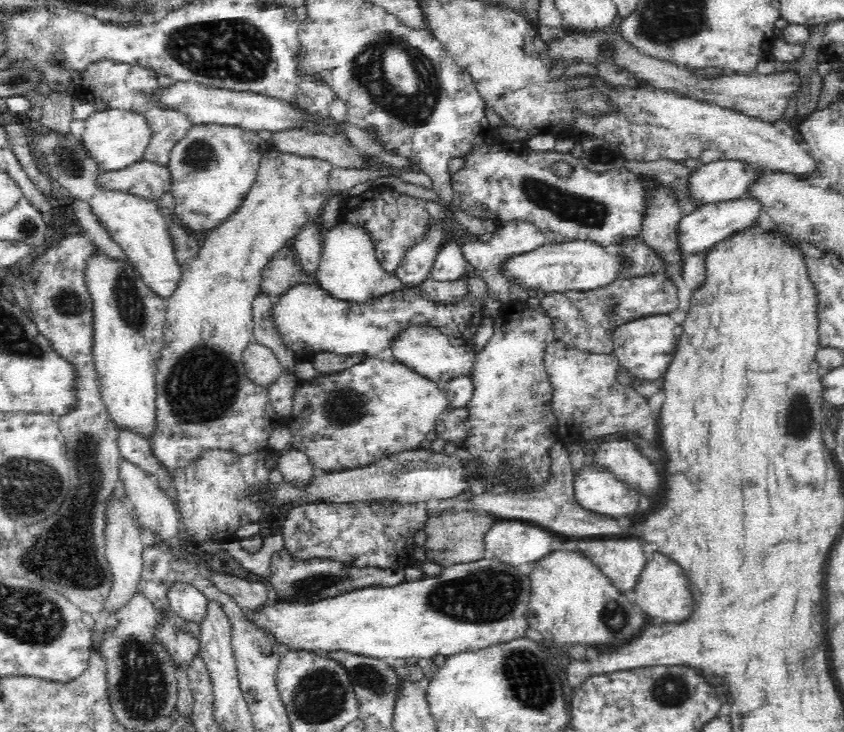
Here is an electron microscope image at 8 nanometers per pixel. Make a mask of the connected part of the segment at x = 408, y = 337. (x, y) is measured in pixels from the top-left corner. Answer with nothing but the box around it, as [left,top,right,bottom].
[389,325,477,385]

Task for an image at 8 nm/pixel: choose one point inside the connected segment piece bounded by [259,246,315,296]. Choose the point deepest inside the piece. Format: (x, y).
(284, 269)

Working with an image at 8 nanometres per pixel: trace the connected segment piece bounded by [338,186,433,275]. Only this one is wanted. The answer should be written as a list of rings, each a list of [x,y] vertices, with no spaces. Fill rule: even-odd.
[[[380,186],[370,188],[359,196],[345,197],[338,223],[348,223],[364,230],[374,243],[375,256],[379,266],[386,273],[394,275],[398,270],[403,255],[415,244],[418,244],[433,224],[425,208],[426,202],[416,196],[396,192],[392,188]]]

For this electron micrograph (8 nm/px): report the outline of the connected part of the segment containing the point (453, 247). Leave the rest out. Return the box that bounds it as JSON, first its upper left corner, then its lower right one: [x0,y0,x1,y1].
[430,240,471,281]

